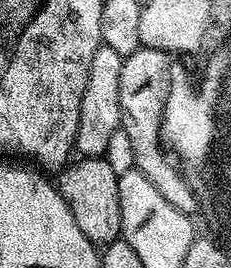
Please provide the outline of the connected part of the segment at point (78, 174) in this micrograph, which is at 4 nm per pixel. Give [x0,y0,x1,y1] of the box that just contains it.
[56,157,121,245]

